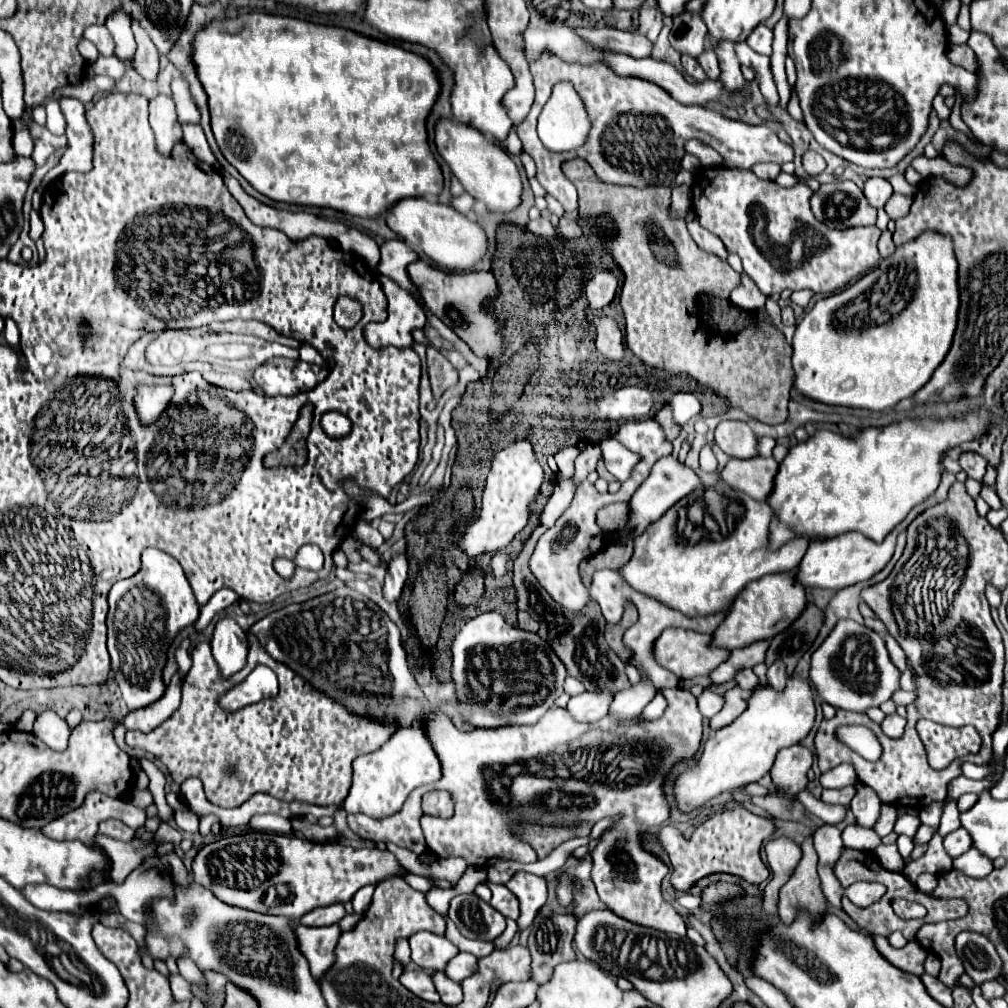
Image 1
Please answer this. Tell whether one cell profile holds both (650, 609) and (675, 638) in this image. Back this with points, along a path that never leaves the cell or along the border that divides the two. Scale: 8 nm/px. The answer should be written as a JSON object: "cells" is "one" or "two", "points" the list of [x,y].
{"cells":"two","points":[[680,680],[674,673],[668,672],[668,669],[661,667],[654,660],[652,646],[656,638],[668,628],[681,628],[702,634],[711,634]]}

